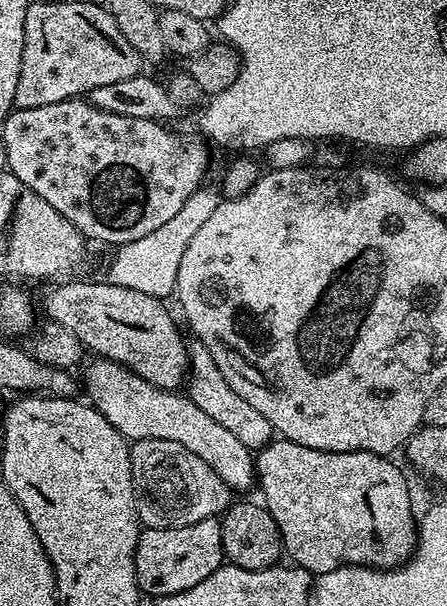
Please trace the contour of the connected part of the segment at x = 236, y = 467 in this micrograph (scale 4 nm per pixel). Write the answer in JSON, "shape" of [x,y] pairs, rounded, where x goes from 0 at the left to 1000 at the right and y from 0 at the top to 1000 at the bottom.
{"shape":[[[213,591],[206,596],[204,602],[197,599],[183,609],[188,614],[181,619],[190,647],[195,640],[192,658],[277,723],[293,729],[333,723],[360,723],[360,729],[396,729],[414,736],[414,743],[441,749],[441,756],[450,756],[459,769],[470,769],[494,789],[494,795],[503,795],[528,814],[573,804],[570,752],[564,741],[539,736],[539,728],[517,711],[477,696],[477,690],[468,690],[459,677],[445,675],[425,653],[400,644],[342,637],[324,630],[324,624],[251,594]]]}

